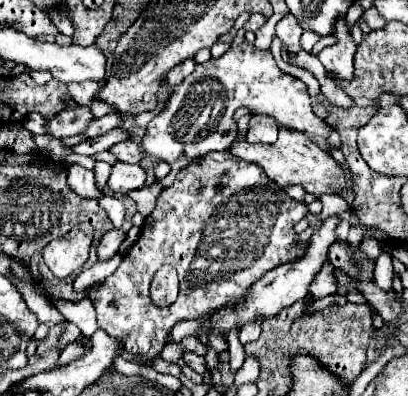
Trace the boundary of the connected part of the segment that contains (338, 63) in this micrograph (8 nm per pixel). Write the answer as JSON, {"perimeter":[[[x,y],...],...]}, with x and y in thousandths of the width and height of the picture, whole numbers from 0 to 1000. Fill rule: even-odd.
{"perimeter":[[[831,40],[831,51],[821,51],[816,91],[826,96],[826,106],[816,116],[792,121],[782,131],[782,152],[826,197],[860,202],[865,197],[865,141],[870,141],[875,116],[870,116],[870,106],[850,76],[846,40]]]}

